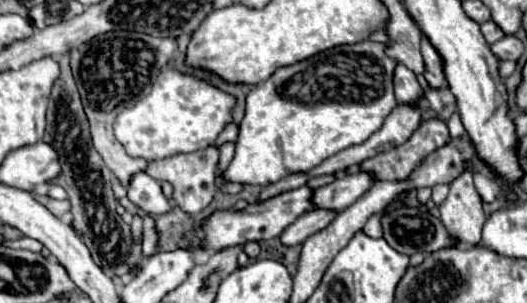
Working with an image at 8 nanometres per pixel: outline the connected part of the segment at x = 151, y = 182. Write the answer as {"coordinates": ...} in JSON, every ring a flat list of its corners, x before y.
{"coordinates":[[142,171,132,175,128,183,128,199,142,207,148,215,162,215,172,209,172,203,164,197,160,183]]}

